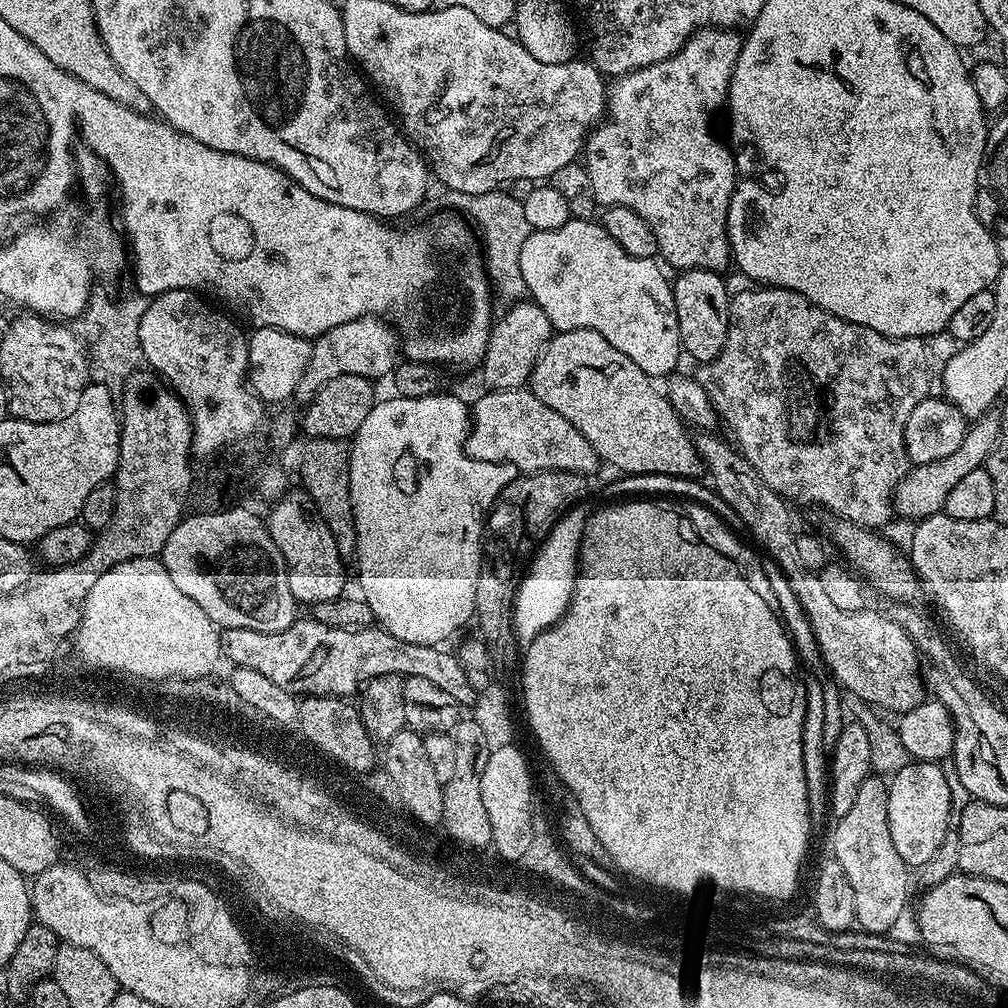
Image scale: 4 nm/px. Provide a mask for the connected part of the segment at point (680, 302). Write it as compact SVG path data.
M685 268L677 280L671 281L674 294L674 306L678 314L680 347L696 359L696 362L707 362L718 358L726 346L728 333L728 306L730 291L724 285L720 272L711 272L705 268Z

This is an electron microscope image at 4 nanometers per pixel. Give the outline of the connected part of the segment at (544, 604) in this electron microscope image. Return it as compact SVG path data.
M584 506L569 508L531 557L520 581L520 589L516 592L516 605L512 611L514 640L517 640L520 646L534 642L538 634L542 634L564 617L568 603L572 601L572 591L576 588L580 543L589 515L589 509L584 509Z

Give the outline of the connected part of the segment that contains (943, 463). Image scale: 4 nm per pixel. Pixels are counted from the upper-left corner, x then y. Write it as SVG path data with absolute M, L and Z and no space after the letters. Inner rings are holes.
M989 410L983 416L975 419L969 427L962 446L954 450L954 454L942 458L938 462L929 464L918 464L909 467L907 476L896 485L896 495L894 497L894 512L897 517L905 516L911 522L919 522L928 516L935 516L943 513L946 497L950 495L950 490L954 490L954 485L966 478L970 470L978 470L988 463L988 455L996 449L997 444L1002 439L1004 424L1000 421L1000 416L996 410Z

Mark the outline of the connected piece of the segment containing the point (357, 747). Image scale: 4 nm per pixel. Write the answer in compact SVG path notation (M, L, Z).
M306 696L300 700L298 732L305 741L316 744L332 760L337 760L348 772L368 772L378 764L378 744L374 739L365 717L348 704L347 699L338 696Z

